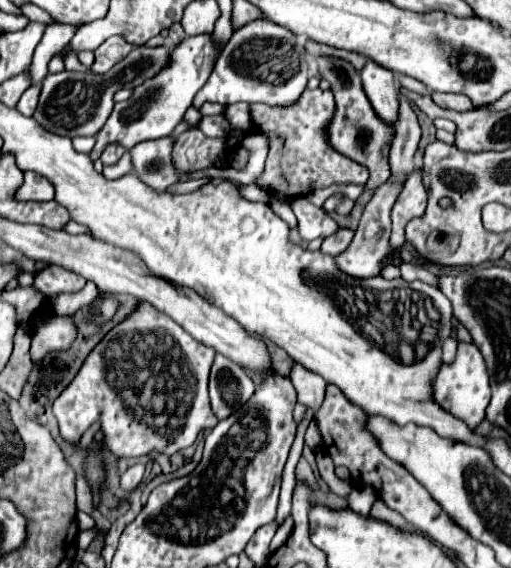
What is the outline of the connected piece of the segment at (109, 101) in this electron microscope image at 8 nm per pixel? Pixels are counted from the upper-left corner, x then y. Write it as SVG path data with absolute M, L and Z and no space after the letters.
M133 47L133 51L119 63L115 65L109 73L105 75L85 75L85 73L71 73L71 71L61 71L55 75L47 75L41 83L41 97L37 111L33 115L43 129L51 133L59 133L63 137L75 139L75 137L91 137L99 133L101 125L107 121L111 109L113 109L113 93L123 89L123 87L133 87L143 83L145 79L153 77L163 69L169 61L169 49L167 47Z

